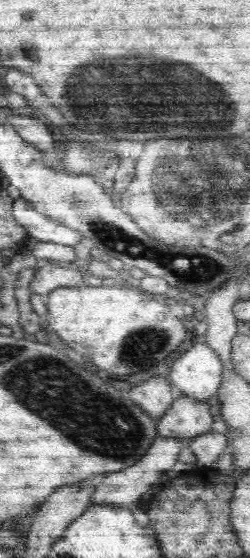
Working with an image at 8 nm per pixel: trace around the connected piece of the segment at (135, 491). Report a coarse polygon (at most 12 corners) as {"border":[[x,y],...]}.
{"border":[[155,437],[132,466],[105,474],[91,503],[136,503],[183,446]]}

